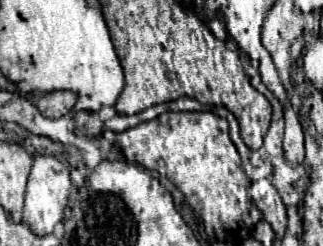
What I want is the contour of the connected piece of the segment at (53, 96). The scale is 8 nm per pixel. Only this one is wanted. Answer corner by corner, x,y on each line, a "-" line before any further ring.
52,91
52,93
44,93
38,99
36,107
42,111
44,117
56,119
56,117
62,117
62,115
70,113
74,103
76,103
76,99
78,97
72,91

